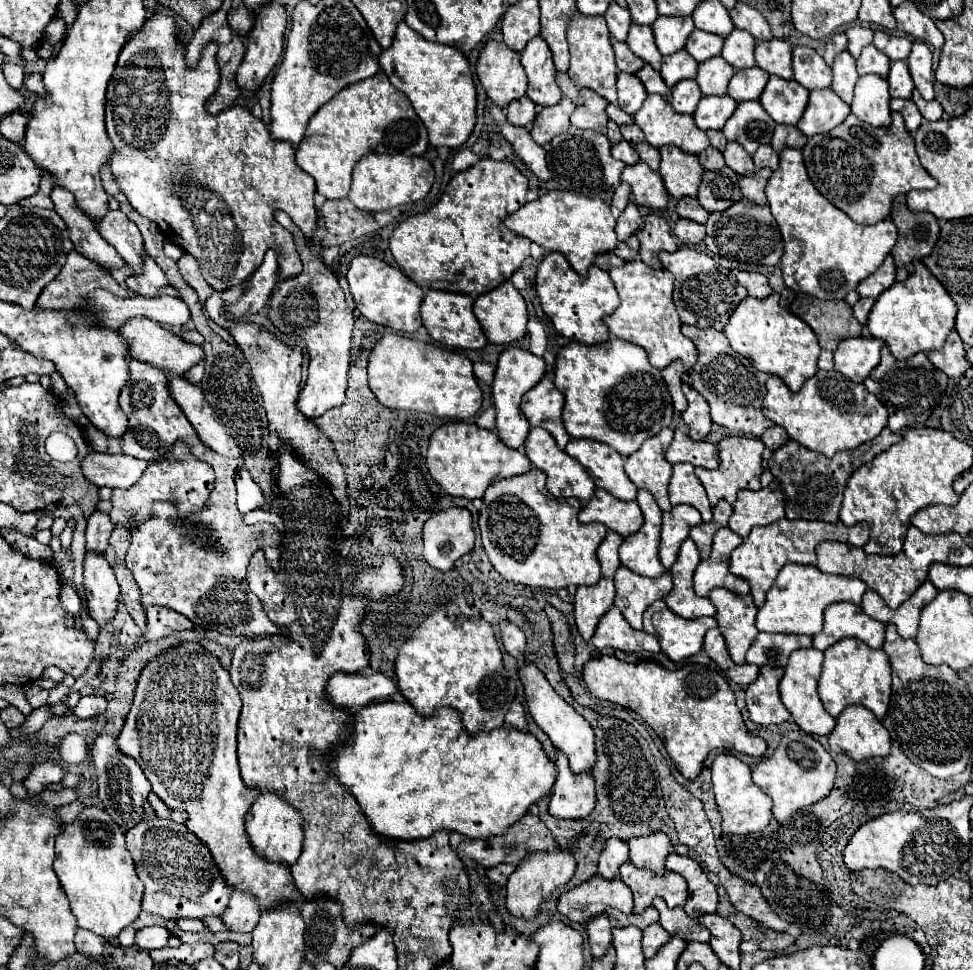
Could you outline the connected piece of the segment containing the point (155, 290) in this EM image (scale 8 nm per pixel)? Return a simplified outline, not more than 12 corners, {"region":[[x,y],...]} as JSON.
{"region":[[144,256],[144,274],[128,276],[126,284],[138,296],[156,298],[168,286],[164,272]]}

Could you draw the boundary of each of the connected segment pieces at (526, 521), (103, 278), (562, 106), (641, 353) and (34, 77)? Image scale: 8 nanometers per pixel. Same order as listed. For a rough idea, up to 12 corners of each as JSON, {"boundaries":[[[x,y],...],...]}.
{"boundaries":[[[532,468],[482,496],[502,578],[560,590],[600,580],[606,526],[578,522]],[[70,252],[46,284],[36,308],[74,310],[82,296],[104,288],[132,296],[110,272]],[[566,98],[542,108],[530,132],[544,146],[570,128],[576,106]],[[566,344],[566,432],[622,456],[672,422],[644,348]],[[30,74],[24,80],[30,92],[42,96],[46,92],[40,74]]]}

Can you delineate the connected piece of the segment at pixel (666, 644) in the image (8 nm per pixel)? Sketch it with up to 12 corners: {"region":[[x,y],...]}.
{"region":[[664,600],[644,612],[644,632],[680,662],[700,652],[714,618],[678,618]]}

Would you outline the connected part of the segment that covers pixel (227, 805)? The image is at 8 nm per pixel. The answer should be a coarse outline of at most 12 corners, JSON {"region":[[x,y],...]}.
{"region":[[194,642],[146,664],[116,742],[260,910],[304,904],[262,860],[242,700]]}

